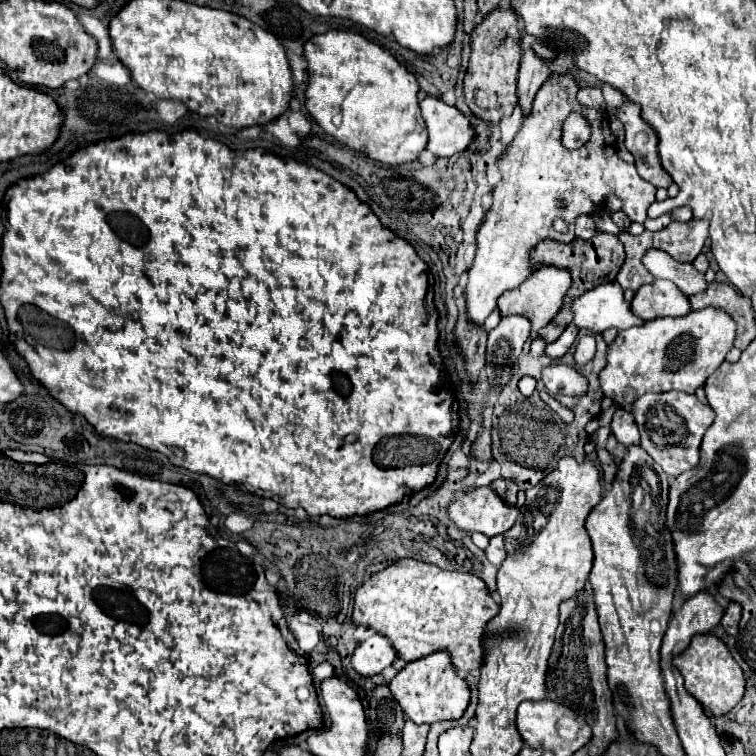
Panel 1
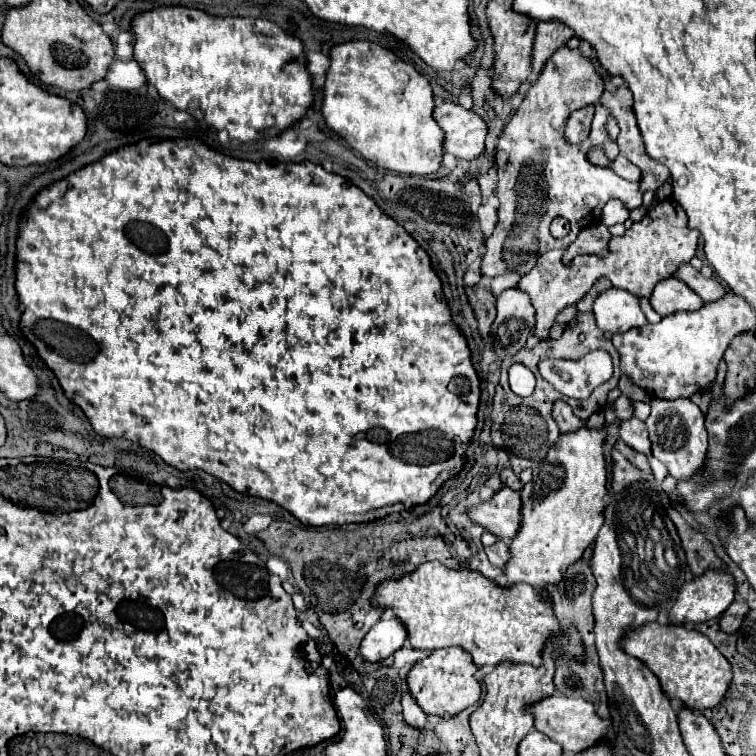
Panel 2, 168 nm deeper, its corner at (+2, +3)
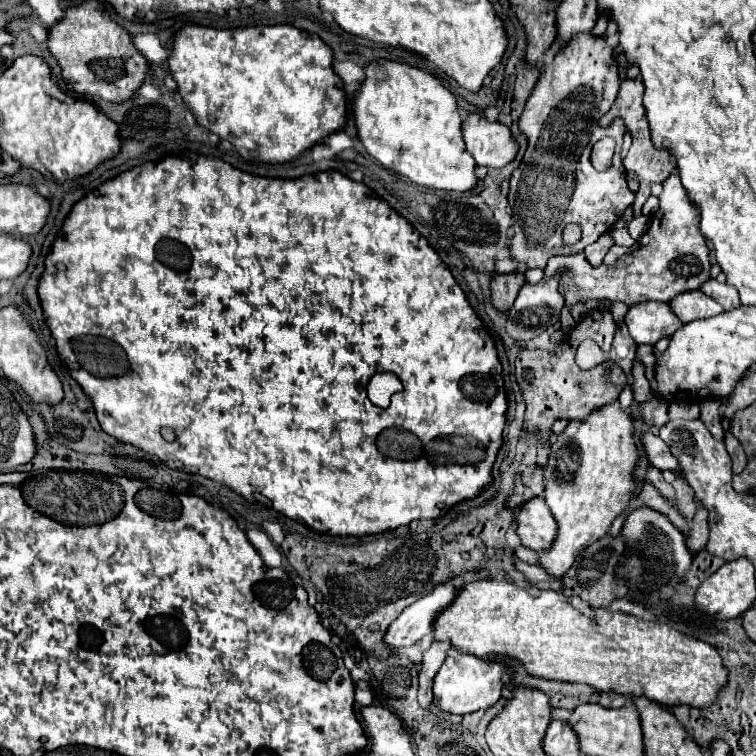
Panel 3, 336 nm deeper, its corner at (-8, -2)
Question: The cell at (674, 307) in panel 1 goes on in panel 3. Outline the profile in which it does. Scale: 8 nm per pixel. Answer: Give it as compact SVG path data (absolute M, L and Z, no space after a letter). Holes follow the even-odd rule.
M700 290L680 292L678 296L674 296L674 300L670 300L668 306L682 322L692 322L692 320L700 320L724 312L724 308L718 302L714 302Z

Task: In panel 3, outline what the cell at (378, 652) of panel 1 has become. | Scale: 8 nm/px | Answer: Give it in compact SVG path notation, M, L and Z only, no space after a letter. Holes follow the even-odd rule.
M438 584L432 594L420 598L412 606L408 606L388 628L384 642L390 648L408 648L420 642L426 634L432 632L432 620L434 616L446 608L458 588L454 584Z

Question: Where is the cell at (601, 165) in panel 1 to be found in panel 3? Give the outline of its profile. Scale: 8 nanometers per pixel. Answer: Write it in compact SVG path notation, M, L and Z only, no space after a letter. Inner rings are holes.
M592 34L574 36L556 54L552 64L548 64L544 68L544 74L536 82L536 88L534 88L532 96L528 98L524 112L520 116L520 122L518 122L520 132L528 140L528 148L526 148L524 160L512 172L512 178L510 178L508 206L512 208L514 236L512 236L508 250L510 250L512 260L524 262L528 268L544 268L548 258L552 258L556 254L578 254L588 244L596 242L600 234L608 232L616 224L616 220L620 220L624 210L634 202L636 192L632 192L626 184L626 168L624 168L622 156L620 156L622 136L624 136L622 118L618 118L616 122L612 122L606 128L598 126L598 120L602 118L602 114L606 114L608 108L612 106L612 102L616 100L618 86L620 86L618 64L614 60L612 48L606 46L604 38L594 38ZM604 136L612 136L612 138L620 136L618 138L620 142L616 142L614 166L606 172L598 172L598 170L594 170L594 166L590 162L590 152L592 152L592 146ZM536 156L540 156L540 162L536 162L536 164L526 162L528 158L536 158ZM570 222L576 222L582 226L582 240L574 246L564 246L562 230Z

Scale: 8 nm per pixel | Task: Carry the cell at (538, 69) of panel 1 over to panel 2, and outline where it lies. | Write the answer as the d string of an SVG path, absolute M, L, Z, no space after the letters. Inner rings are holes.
M538 21L536 27L536 39L534 39L534 53L532 53L532 77L530 81L534 81L546 59L562 45L566 45L566 41L574 37L574 31L564 25L562 21Z

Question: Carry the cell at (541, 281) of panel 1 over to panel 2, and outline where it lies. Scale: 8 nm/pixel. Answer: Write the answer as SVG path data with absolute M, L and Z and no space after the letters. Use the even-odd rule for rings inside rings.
M672 197L664 201L672 203L652 205L642 221L634 223L634 227L628 229L622 237L612 237L608 241L606 257L580 255L572 259L572 265L564 265L562 251L554 249L540 255L532 271L522 275L518 287L530 295L532 305L536 307L536 327L540 341L548 339L548 329L556 321L556 315L566 305L578 303L598 279L606 277L612 287L630 291L636 297L650 297L658 281L674 277L680 265L690 263L690 259L696 255L700 231L694 231L686 225L688 219L684 215L684 209Z

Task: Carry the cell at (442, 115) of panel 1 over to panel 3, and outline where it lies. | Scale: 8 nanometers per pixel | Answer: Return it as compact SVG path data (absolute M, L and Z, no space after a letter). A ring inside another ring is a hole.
M472 112L462 122L462 136L466 152L480 166L502 168L514 160L518 146L512 140L510 130L500 122L490 122L482 114Z

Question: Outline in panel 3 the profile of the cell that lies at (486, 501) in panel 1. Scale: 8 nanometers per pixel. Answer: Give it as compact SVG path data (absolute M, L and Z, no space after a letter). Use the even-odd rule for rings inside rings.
M536 496L522 506L516 522L516 532L522 546L530 550L544 552L550 548L556 536L556 522L542 496Z

